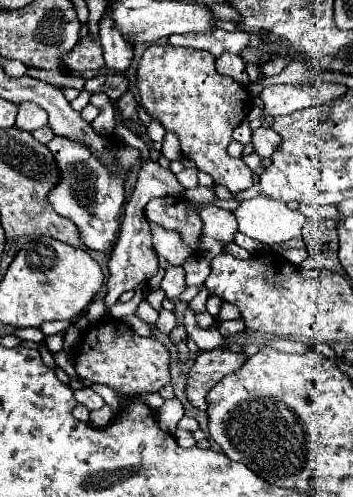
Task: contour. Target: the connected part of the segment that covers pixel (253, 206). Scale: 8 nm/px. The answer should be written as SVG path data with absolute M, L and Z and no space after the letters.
M266 196L244 200L234 214L240 232L268 246L300 238L304 226L310 222L302 212L290 210L284 202Z

